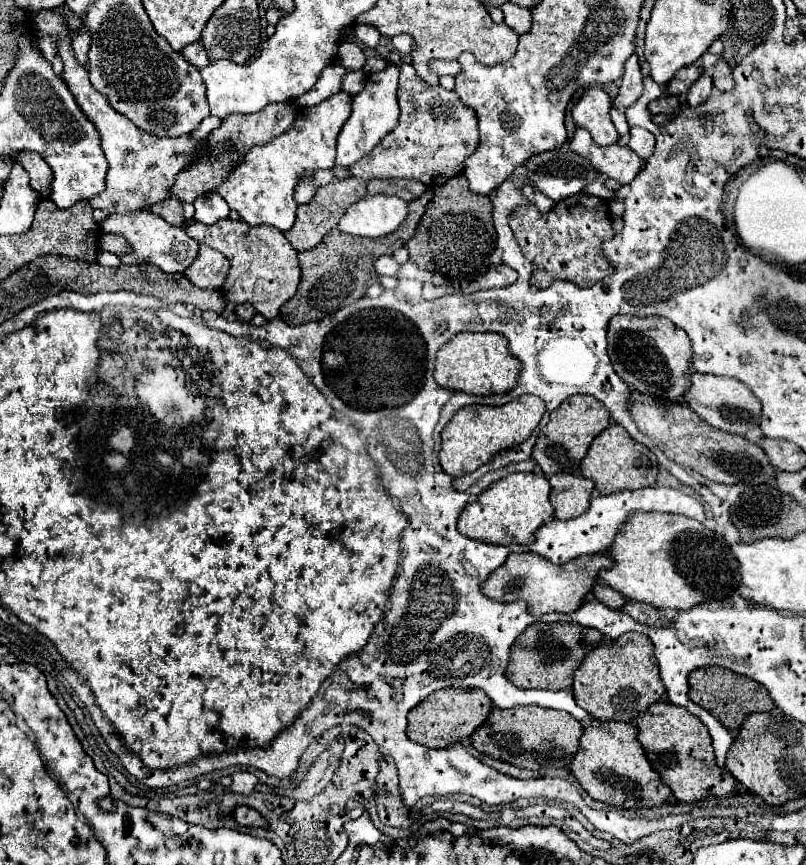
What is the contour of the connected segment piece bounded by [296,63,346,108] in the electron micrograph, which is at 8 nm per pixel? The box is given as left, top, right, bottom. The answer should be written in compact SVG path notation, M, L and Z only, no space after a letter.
M339 63L327 65L320 74L318 82L314 84L312 90L308 90L306 94L298 96L296 102L306 108L306 106L314 106L314 104L320 104L322 100L326 100L328 96L336 94L340 90L340 84L342 84L342 76L346 74L346 68Z

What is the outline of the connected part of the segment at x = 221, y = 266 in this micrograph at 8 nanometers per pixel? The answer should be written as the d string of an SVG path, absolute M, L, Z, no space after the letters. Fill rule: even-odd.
M200 244L196 260L184 272L192 284L198 288L220 290L230 270L230 262L224 254L210 248L208 244Z

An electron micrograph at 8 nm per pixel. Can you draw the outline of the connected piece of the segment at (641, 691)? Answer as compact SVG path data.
M628 632L618 640L604 640L596 646L580 668L574 672L572 694L580 708L588 710L596 720L632 722L638 714L648 710L664 696L666 688L660 678L654 644L646 634Z

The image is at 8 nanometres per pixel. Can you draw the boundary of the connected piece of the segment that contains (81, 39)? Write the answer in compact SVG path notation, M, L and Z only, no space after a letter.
M82 32L82 34L78 34L72 40L72 50L74 50L74 56L76 56L76 60L80 64L86 64L88 62L88 58L86 58L88 48L90 48L90 36L88 36L88 32Z

